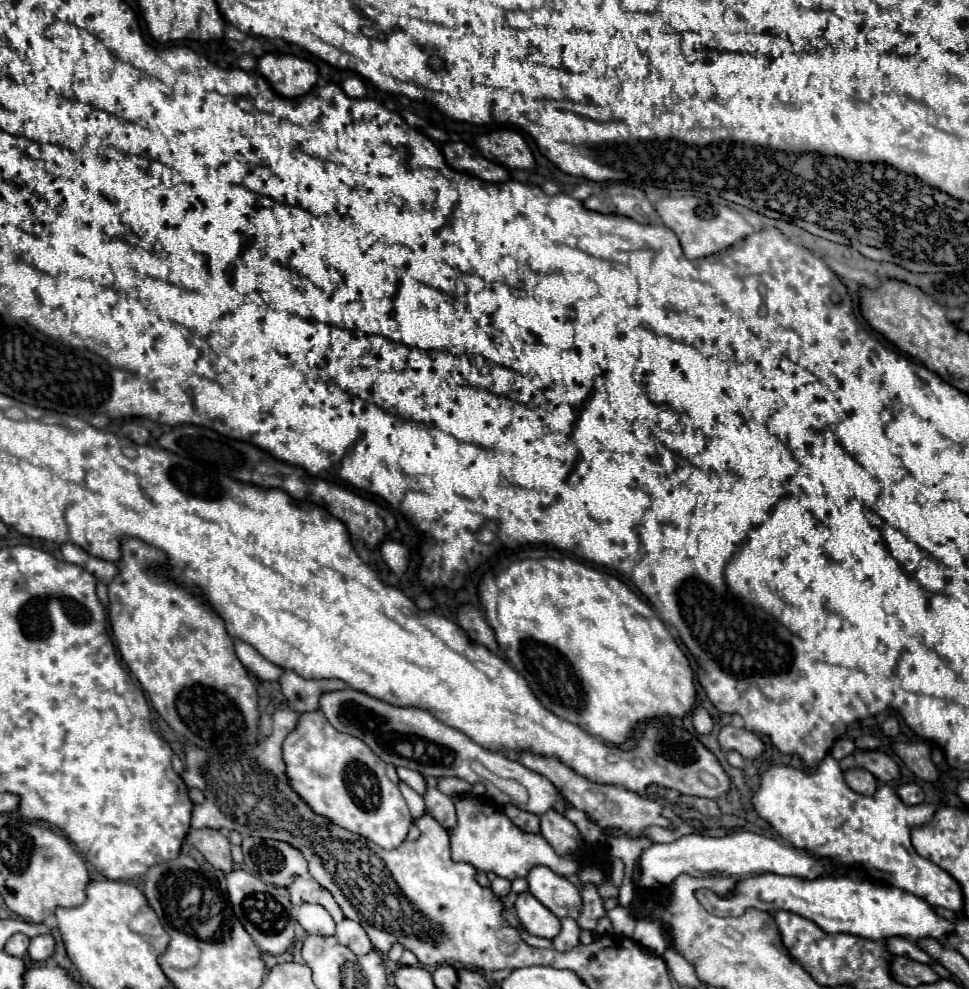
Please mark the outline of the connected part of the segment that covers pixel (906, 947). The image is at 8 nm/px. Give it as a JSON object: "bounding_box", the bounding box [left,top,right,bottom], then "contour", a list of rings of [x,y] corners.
{"bounding_box":[886,940,932,964],"contour":[[[886,940],[886,950],[894,956],[906,956],[922,964],[932,962],[932,958],[924,950],[920,950],[912,940]]]}

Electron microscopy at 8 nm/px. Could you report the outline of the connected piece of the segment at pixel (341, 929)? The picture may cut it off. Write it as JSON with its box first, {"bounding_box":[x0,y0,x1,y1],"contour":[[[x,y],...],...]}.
{"bounding_box":[336,918,372,954],"contour":[[[344,918],[338,926],[336,926],[336,938],[340,940],[340,944],[348,946],[354,954],[366,954],[372,948],[370,938],[366,936],[366,930],[362,928],[362,924]]]}

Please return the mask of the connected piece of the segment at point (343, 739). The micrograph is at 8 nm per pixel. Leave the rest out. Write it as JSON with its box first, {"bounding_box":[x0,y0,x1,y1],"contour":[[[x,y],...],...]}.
{"bounding_box":[282,710,412,850],"contour":[[[322,710],[300,714],[294,732],[284,740],[282,760],[290,786],[318,816],[326,816],[340,828],[372,840],[386,850],[398,848],[406,840],[412,816],[398,786],[386,776],[386,762],[356,736],[338,732]]]}

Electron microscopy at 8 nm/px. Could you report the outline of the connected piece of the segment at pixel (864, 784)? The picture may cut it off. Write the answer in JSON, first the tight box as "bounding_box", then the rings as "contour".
{"bounding_box":[844,770,878,796],"contour":[[[848,770],[848,772],[844,774],[844,778],[846,778],[848,786],[850,786],[854,792],[864,794],[864,796],[872,796],[872,794],[876,792],[876,788],[878,788],[876,778],[874,778],[870,772],[866,772],[866,770]]]}

